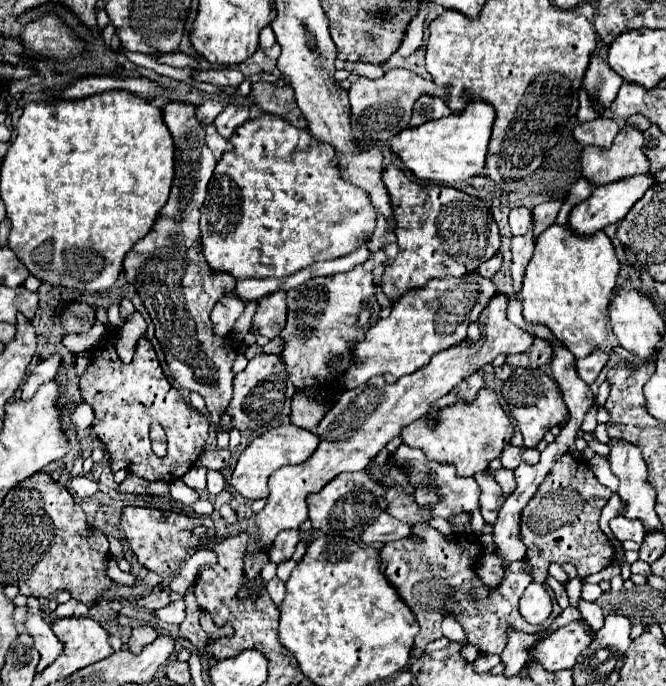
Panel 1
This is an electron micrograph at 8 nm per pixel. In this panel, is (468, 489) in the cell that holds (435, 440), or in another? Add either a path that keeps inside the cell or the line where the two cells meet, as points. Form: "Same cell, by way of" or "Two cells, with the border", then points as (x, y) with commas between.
Two cells, with the border (403, 443), (409, 447), (419, 448), (421, 451), (424, 451), (428, 460), (437, 463), (454, 464), (458, 476), (474, 477)

